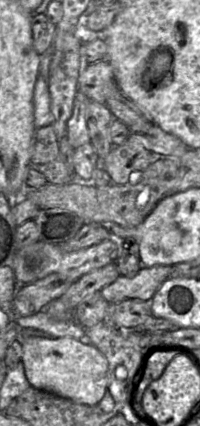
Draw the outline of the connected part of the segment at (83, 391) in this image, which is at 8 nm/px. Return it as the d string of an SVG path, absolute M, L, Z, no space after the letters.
M30 336L21 342L21 346L21 361L31 387L89 406L98 405L107 392L108 361L92 343L70 337Z

